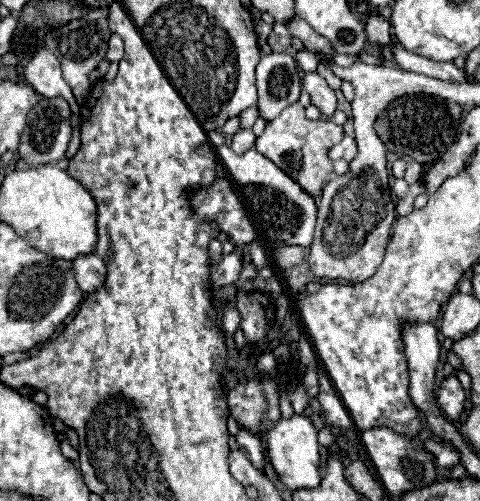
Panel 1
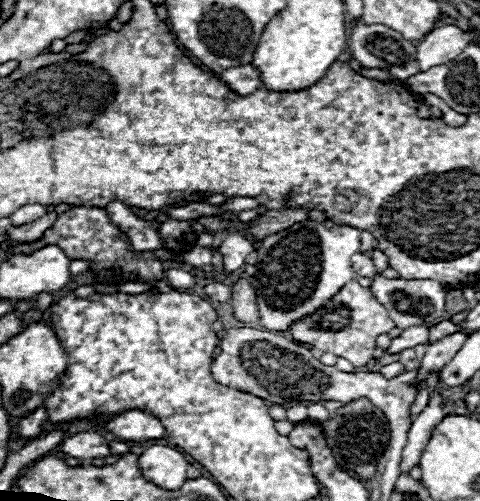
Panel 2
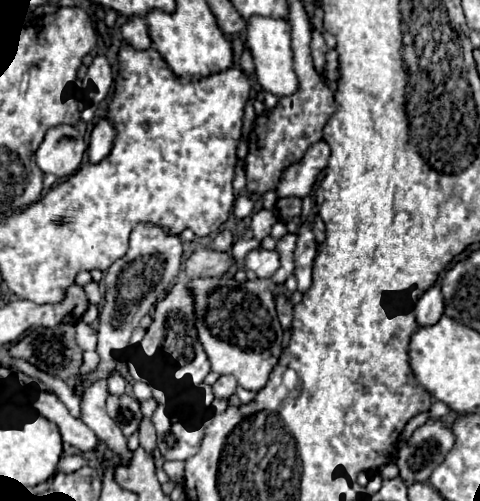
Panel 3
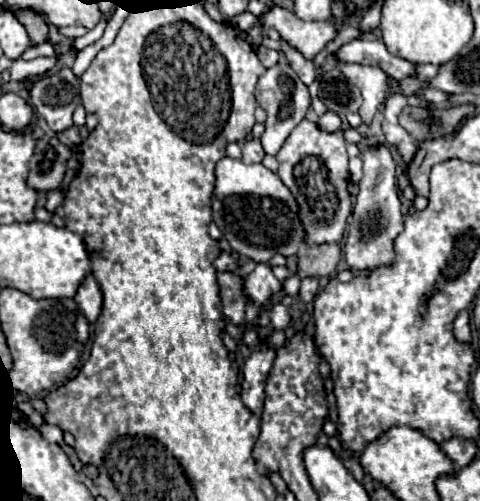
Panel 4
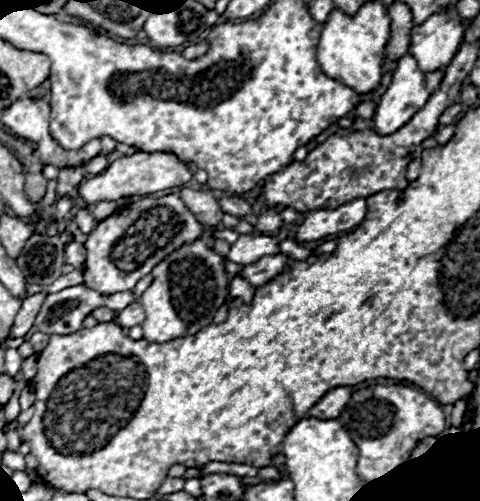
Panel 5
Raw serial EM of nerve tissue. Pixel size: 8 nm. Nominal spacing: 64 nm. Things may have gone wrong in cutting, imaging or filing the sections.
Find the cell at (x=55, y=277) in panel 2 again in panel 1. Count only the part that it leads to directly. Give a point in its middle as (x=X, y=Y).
(x=293, y=446)

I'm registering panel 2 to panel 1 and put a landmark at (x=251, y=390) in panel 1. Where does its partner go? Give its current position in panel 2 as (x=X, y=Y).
(x=103, y=228)

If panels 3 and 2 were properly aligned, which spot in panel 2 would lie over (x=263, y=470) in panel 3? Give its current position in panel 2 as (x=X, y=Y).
(x=438, y=211)

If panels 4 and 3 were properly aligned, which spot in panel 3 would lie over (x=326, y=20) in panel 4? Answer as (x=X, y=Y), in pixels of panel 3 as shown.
(x=109, y=483)

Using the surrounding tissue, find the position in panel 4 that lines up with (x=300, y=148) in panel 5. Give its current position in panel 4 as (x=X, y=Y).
(x=331, y=374)

